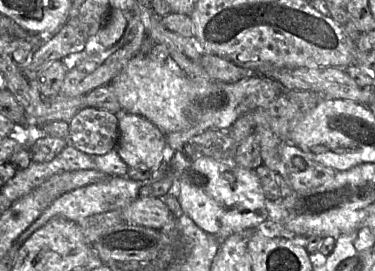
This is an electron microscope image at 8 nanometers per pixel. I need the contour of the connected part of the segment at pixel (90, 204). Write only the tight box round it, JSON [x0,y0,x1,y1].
[16,176,146,244]

